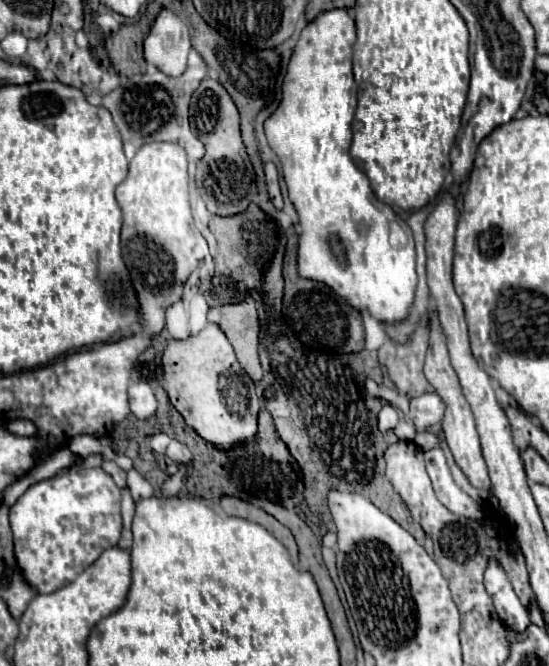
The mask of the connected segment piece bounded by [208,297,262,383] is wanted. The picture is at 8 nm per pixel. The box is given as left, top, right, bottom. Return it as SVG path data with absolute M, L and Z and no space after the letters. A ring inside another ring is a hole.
M246 297L236 305L220 305L208 311L208 321L216 323L228 341L232 343L242 369L254 383L262 379L262 367L258 361L258 309L252 297Z

